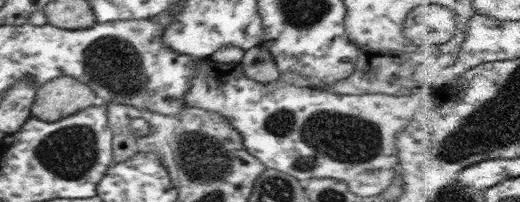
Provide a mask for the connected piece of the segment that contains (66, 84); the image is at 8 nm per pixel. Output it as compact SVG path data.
M61 76L37 88L31 116L44 121L62 120L94 104L95 92L71 76Z

